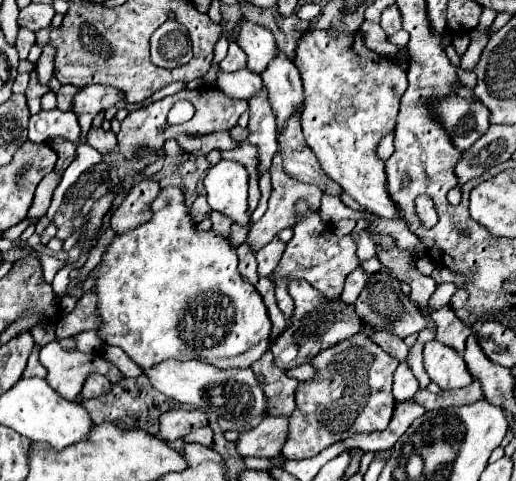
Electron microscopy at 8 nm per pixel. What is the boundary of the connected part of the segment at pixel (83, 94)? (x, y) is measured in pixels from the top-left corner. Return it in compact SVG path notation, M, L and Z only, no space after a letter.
M82 87L72 101L72 111L78 115L78 121L82 125L80 143L86 143L86 131L92 125L92 119L96 117L96 113L100 113L102 109L106 111L108 107L120 103L124 99L120 99L120 95L116 95L116 91L108 91L108 87Z

